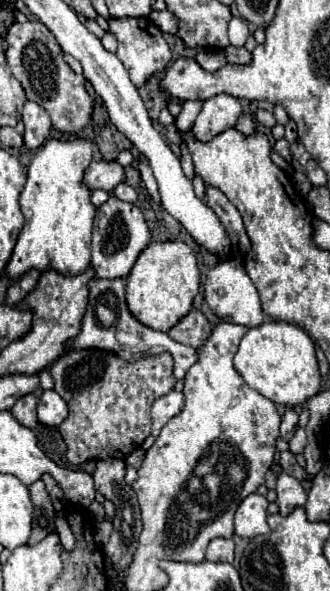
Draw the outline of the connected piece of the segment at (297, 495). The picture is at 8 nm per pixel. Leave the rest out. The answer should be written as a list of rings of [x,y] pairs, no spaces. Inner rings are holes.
[[[280,474],[278,476],[276,492],[278,492],[276,504],[278,504],[282,516],[292,514],[294,508],[306,504],[306,492],[304,492],[302,484],[294,476],[290,476],[290,474]]]

